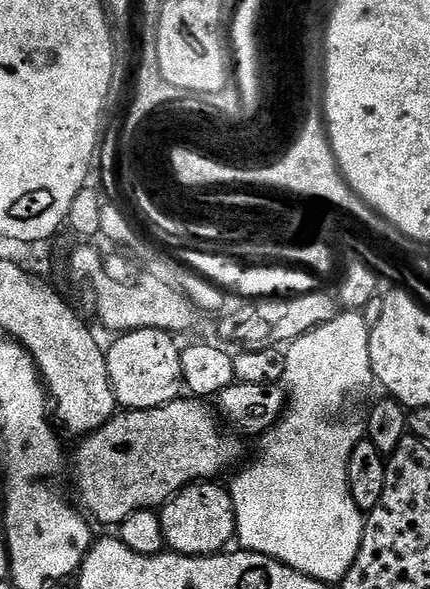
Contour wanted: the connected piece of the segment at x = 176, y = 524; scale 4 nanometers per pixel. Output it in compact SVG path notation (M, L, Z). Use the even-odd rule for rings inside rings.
M196 482L187 485L176 496L162 505L158 513L163 527L163 538L170 551L180 556L214 556L236 539L235 511L231 493L219 482Z

